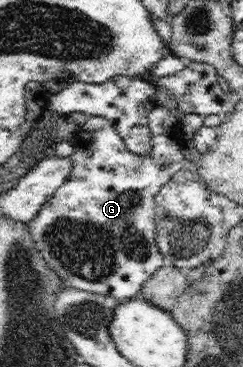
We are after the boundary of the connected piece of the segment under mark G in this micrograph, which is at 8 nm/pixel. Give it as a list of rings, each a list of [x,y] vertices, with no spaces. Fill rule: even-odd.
[[[158,104],[149,114],[152,150],[146,156],[128,151],[123,138],[103,116],[88,116],[72,140],[73,160],[68,178],[42,205],[29,229],[37,252],[67,286],[102,296],[126,301],[141,291],[142,285],[153,272],[166,263],[155,241],[155,198],[159,190],[176,172],[189,166],[182,154],[183,130],[179,111]]]

